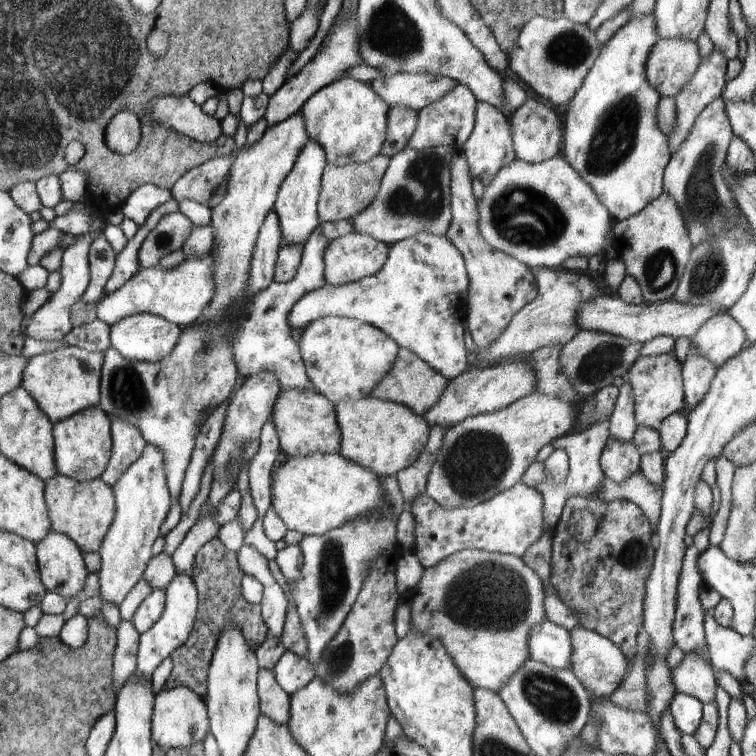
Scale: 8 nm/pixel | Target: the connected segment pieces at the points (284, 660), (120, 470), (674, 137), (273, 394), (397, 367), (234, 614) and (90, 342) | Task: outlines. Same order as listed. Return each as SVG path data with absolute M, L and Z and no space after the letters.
M292 650L285 652L273 672L276 682L289 696L310 684L316 674L314 666Z
M109 417L111 424L112 456L101 480L110 488L127 472L127 469L142 456L148 442L132 424Z
M713 50L712 54L706 58L706 60L700 60L694 76L692 76L687 82L686 86L673 97L676 108L676 128L672 134L667 135L668 148L670 148L670 154L676 154L680 150L680 146L684 144L684 140L688 138L692 130L692 124L695 124L696 118L700 115L700 112L714 100L714 98L721 98L724 91L726 81L727 70L726 58Z
M258 372L256 376L250 376L246 382L240 386L240 390L236 390L236 394L232 396L230 404L224 416L224 426L221 431L221 438L216 446L214 452L214 478L226 478L226 470L230 464L236 466L236 470L232 472L232 476L238 477L240 473L240 462L244 459L240 456L241 452L239 447L242 446L242 440L256 440L260 437L264 424L271 418L274 410L274 404L278 400L282 392L280 380L276 377L274 372Z
M400 348L392 368L384 376L384 380L380 380L380 384L376 384L376 388L370 392L370 395L381 400L404 404L404 406L412 408L412 412L424 415L424 412L428 414L428 410L434 408L434 404L440 400L440 396L448 388L448 382L450 380L446 376L442 376L440 372L436 372L426 360L422 360L420 356L416 356L414 352L410 352L406 348Z
M212 538L198 550L194 558L194 572L191 580L197 589L197 612L192 633L179 648L170 654L173 664L172 674L166 680L163 690L177 687L190 688L195 694L207 697L209 665L216 648L218 636L230 624L240 630L244 640L252 651L256 652L260 644L268 638L269 631L261 616L261 606L245 600L243 596L244 572L240 570L238 554L224 547L220 538Z
M99 319L92 320L84 326L78 326L64 336L64 342L68 347L82 348L89 352L102 352L111 348L110 326Z

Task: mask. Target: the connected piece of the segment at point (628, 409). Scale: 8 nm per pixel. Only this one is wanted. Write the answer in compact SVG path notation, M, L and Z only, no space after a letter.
M625 380L620 388L620 395L616 400L614 412L609 418L608 440L614 438L618 442L633 442L637 425L634 418L634 402L632 402L632 388Z

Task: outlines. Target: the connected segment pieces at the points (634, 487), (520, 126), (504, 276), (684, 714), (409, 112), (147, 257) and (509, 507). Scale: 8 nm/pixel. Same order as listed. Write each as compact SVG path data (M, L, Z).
M634 472L616 484L610 478L604 478L602 490L598 490L596 499L600 502L625 500L636 504L652 524L652 535L656 534L656 526L661 514L661 497L663 490L650 484L642 472Z
M527 98L510 118L510 131L516 159L526 163L540 163L560 153L562 146L562 126L556 112L534 98Z
M457 150L455 154L450 162L452 222L445 238L460 250L466 262L470 286L465 320L477 350L482 351L488 350L494 340L498 340L500 332L510 324L514 314L536 298L538 286L530 268L524 262L516 260L514 256L508 256L502 250L494 250L492 246L488 246L488 240L480 236L482 232L478 228L479 202L472 192L472 178L462 150Z
M675 694L670 704L670 714L680 735L695 735L702 724L703 710L700 700L686 694Z
M394 106L390 109L388 112L388 132L386 132L386 140L384 140L380 154L392 158L402 152L406 148L406 142L415 132L417 124L418 111L406 108L406 106Z
M180 212L164 216L140 246L138 252L140 270L156 267L161 258L183 248L190 234L190 228L192 223Z
M524 482L474 507L448 510L424 494L418 496L418 500L408 509L416 518L414 554L424 569L466 549L521 558L532 544L540 540L544 532L543 495L535 486L528 486Z

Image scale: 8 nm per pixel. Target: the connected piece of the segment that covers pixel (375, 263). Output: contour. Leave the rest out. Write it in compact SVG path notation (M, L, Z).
M358 232L332 240L324 252L324 278L326 278L327 285L339 286L356 283L373 276L386 264L390 247L388 244L378 242L376 238L372 238L368 234Z

